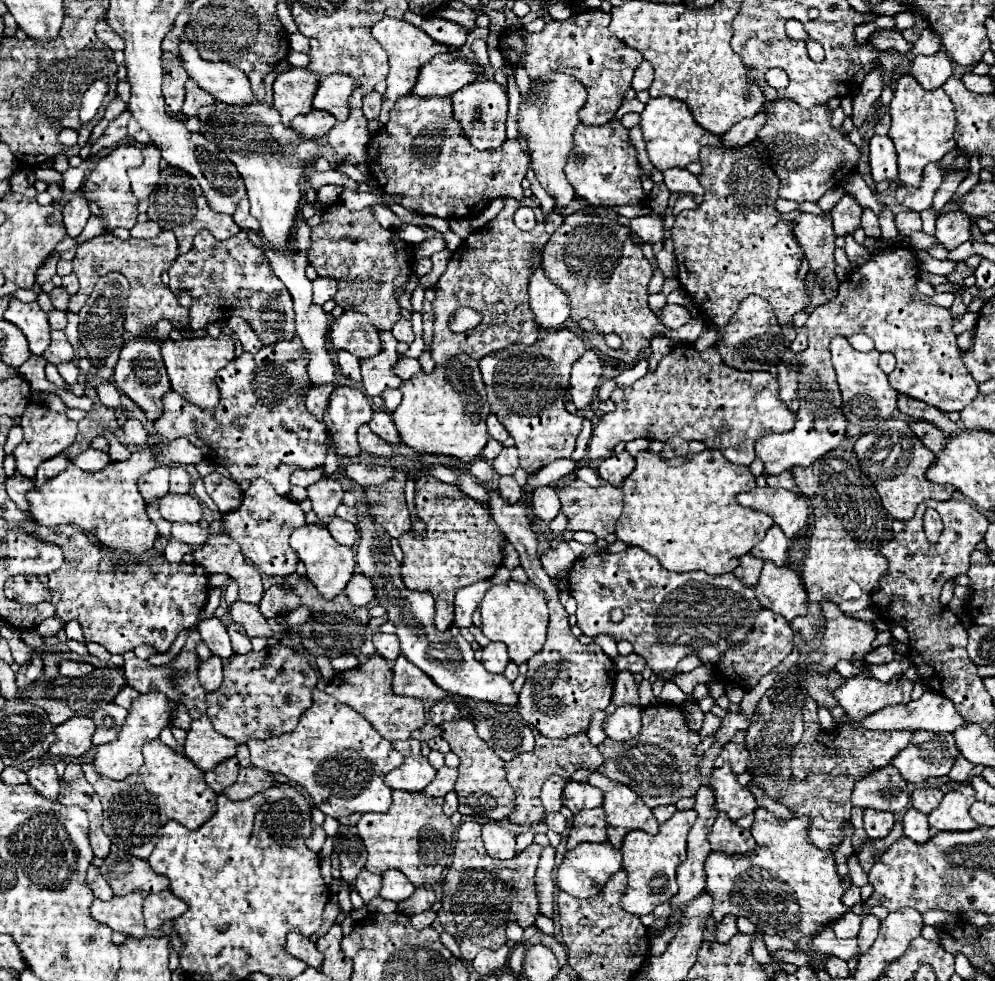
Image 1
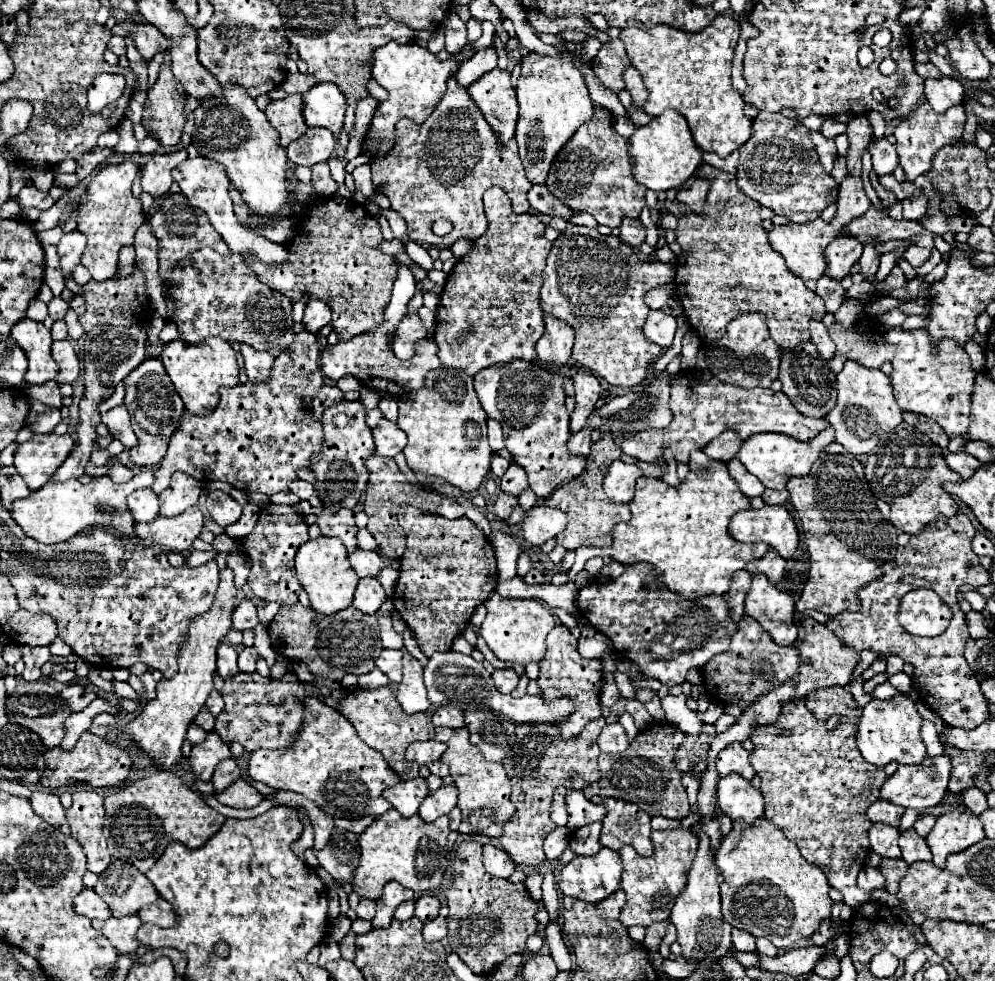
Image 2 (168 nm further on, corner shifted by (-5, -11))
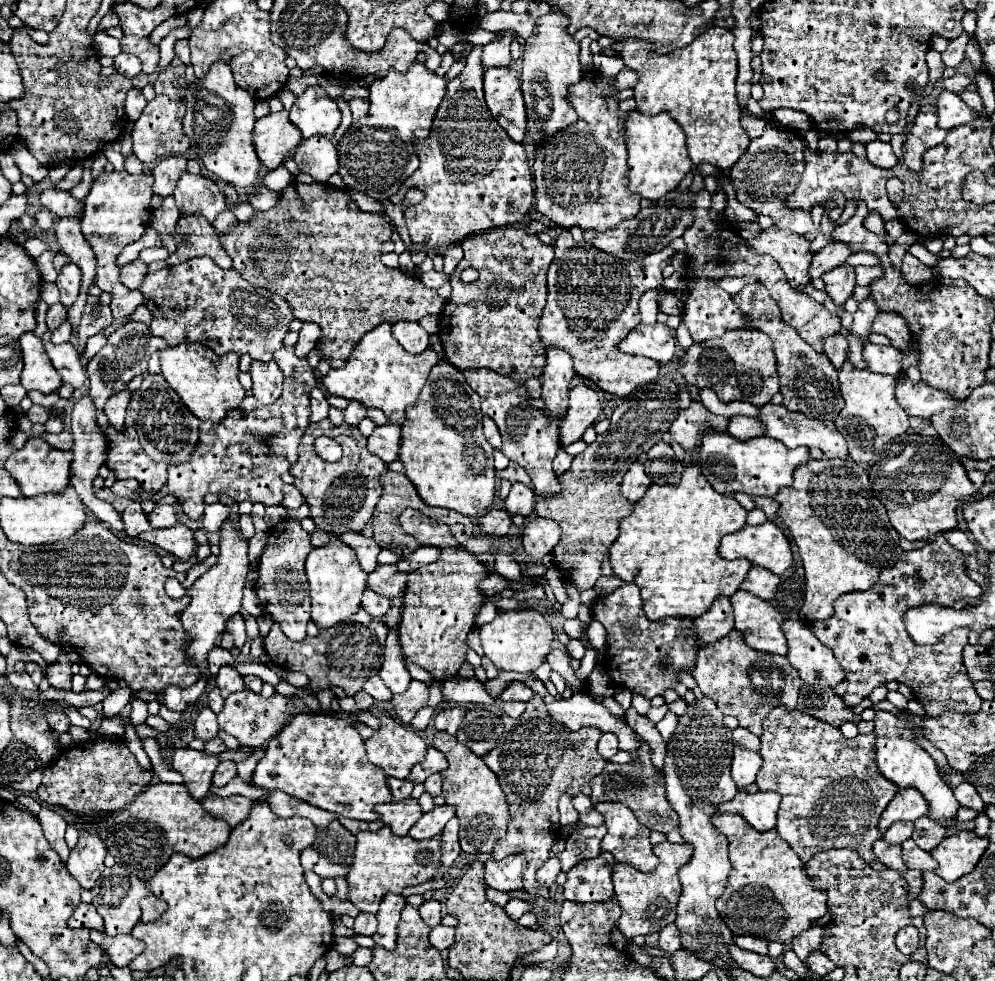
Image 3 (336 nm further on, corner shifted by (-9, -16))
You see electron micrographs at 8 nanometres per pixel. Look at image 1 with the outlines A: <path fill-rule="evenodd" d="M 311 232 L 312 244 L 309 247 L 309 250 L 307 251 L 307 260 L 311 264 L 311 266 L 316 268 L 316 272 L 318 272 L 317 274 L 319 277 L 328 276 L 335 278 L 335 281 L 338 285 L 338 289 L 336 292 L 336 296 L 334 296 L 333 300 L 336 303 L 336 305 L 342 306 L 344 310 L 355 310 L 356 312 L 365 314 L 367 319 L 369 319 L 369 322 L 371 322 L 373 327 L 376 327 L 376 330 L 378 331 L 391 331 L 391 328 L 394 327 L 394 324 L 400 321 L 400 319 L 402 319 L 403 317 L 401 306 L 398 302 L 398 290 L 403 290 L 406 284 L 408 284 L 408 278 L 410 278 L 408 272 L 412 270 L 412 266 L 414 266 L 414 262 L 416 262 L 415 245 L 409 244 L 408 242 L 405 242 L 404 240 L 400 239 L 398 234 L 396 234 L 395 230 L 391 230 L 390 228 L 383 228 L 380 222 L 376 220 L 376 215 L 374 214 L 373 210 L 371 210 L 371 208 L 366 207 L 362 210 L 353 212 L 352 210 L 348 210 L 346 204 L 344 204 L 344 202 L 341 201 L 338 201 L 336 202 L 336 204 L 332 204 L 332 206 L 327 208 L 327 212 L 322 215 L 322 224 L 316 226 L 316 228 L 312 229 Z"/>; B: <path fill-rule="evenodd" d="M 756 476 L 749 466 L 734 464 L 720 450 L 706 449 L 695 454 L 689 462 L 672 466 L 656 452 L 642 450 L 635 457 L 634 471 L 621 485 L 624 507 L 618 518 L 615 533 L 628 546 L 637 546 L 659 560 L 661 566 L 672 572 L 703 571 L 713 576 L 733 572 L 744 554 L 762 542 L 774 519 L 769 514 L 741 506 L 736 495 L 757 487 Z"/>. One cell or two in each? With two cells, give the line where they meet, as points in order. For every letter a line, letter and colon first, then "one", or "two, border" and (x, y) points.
A: one
B: one

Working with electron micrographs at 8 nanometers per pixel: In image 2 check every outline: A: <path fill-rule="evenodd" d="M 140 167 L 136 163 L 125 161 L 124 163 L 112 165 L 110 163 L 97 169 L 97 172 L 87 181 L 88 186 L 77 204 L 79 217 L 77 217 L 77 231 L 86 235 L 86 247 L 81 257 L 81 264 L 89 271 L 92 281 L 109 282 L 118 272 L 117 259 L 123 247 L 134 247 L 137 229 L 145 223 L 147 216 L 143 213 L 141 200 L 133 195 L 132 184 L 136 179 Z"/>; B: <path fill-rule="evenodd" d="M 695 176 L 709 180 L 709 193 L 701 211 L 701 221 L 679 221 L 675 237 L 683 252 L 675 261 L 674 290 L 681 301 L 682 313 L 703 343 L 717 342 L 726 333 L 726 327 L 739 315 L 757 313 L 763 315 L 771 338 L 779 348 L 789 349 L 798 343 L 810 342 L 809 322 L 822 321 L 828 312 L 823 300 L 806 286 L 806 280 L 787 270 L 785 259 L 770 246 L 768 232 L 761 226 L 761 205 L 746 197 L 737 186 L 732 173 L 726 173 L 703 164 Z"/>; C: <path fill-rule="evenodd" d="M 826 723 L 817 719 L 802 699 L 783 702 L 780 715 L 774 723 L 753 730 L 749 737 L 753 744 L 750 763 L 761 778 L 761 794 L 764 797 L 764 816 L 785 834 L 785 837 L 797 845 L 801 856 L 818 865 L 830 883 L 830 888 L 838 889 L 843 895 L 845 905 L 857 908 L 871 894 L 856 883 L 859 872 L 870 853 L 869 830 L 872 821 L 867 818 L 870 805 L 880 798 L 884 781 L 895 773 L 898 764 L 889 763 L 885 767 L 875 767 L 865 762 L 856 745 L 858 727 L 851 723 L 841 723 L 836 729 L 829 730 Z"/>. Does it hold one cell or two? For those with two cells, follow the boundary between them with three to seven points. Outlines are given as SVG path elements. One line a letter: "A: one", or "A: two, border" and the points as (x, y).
A: one
B: one
C: one

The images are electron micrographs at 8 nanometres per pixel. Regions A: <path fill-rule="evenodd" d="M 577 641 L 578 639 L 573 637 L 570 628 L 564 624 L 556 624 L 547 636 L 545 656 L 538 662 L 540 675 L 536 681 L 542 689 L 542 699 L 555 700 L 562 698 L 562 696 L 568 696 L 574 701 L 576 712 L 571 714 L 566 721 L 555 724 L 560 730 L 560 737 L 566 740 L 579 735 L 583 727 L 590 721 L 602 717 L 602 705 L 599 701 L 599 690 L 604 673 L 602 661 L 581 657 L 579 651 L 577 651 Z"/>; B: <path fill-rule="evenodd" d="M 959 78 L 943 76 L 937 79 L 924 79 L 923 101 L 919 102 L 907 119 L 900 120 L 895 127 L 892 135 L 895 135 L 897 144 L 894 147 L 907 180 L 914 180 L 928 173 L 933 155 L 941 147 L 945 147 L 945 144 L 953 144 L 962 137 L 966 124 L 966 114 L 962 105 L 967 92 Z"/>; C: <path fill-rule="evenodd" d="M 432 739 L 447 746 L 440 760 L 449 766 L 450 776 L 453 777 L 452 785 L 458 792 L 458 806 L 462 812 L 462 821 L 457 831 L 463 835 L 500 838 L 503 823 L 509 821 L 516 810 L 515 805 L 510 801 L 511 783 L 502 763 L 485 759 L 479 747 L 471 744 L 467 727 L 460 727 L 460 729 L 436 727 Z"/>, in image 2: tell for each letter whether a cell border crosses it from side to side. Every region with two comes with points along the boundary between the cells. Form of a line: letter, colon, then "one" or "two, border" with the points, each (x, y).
A: one
B: two, border (923, 100), (938, 113), (944, 112), (953, 105), (961, 106)
C: one

